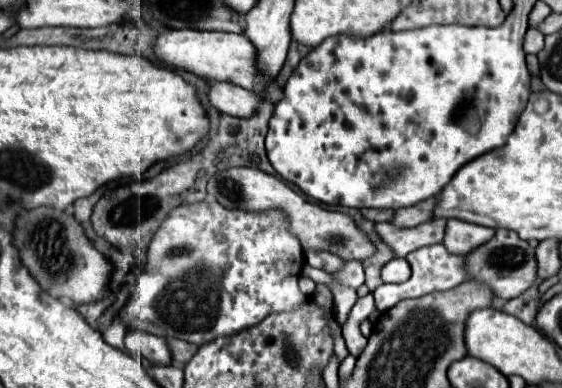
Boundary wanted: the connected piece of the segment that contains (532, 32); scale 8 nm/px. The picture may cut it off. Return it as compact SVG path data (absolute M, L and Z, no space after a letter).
M530 27L524 38L523 49L526 54L537 54L543 49L545 36L537 29Z

